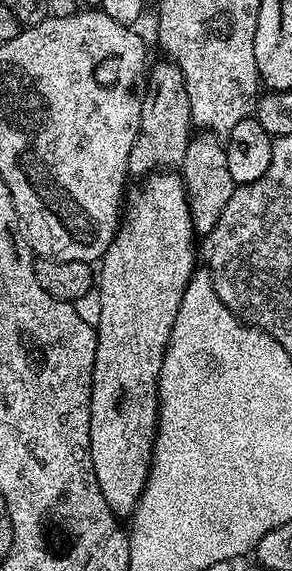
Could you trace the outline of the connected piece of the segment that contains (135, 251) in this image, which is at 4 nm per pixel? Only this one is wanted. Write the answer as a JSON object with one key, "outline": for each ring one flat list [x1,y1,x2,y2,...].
{"outline":[[161,170,151,173,141,184,144,185,140,188,140,194,133,198,129,208,127,205,126,215,99,265,100,321,94,324,96,357,90,394,90,458,102,498,106,498,110,510,120,518,131,517,148,481,148,471,152,469,156,423,160,417,162,362,174,330,174,318,182,306,184,291,192,273,198,268,198,240,192,231,192,215,183,175,172,170]]}

